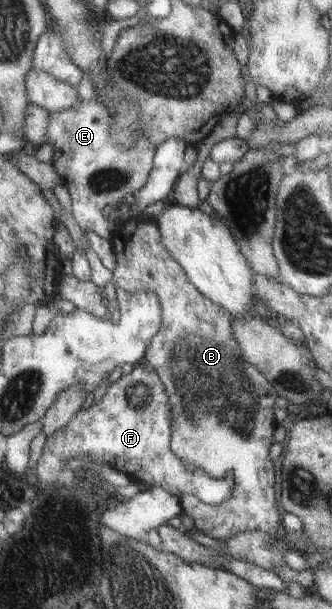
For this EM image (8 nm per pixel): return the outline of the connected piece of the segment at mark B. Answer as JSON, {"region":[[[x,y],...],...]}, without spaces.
{"region":[[[138,218],[119,225],[113,233],[111,242],[117,251],[116,267],[112,270],[113,284],[127,292],[155,291],[161,303],[161,326],[157,334],[149,340],[145,352],[145,360],[153,366],[160,377],[172,407],[172,429],[170,449],[183,459],[189,471],[201,470],[210,478],[232,479],[230,498],[216,505],[205,504],[192,495],[178,497],[182,512],[188,516],[190,526],[197,528],[207,536],[217,539],[233,537],[243,531],[259,530],[278,536],[281,533],[282,521],[277,492],[275,492],[275,468],[269,457],[269,448],[273,444],[273,433],[277,427],[274,417],[277,392],[257,371],[257,367],[248,364],[242,356],[237,340],[233,336],[231,315],[226,314],[223,307],[211,302],[203,296],[195,285],[187,278],[183,267],[171,256],[168,248],[161,242],[159,228],[151,219],[140,221]]]}

